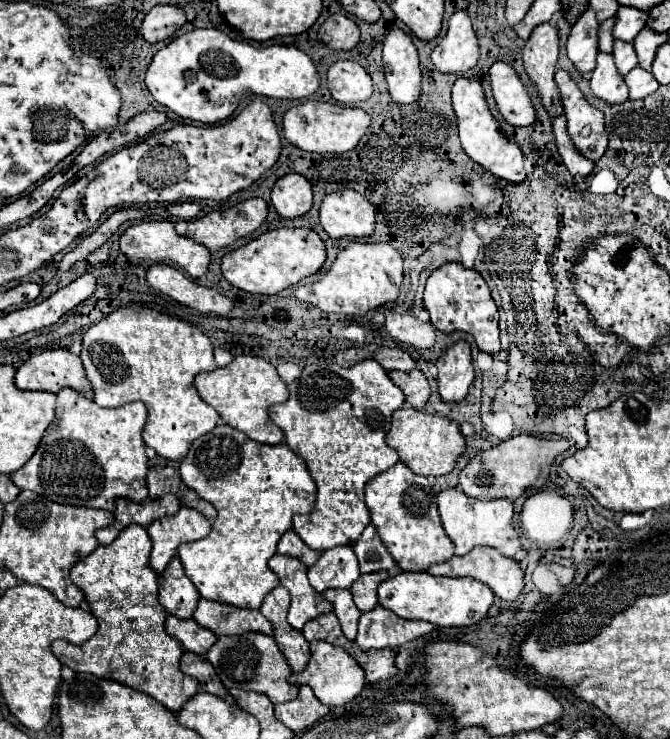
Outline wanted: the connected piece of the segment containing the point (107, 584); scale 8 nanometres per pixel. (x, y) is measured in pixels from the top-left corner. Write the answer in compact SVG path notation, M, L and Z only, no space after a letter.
M129 525L111 545L99 545L85 559L77 561L71 571L71 581L83 591L99 629L83 645L73 645L63 639L53 641L51 651L73 671L113 679L155 697L169 711L179 711L197 693L199 683L179 669L183 649L165 631L167 613L157 601L157 575L149 565L149 555L151 539L145 527Z

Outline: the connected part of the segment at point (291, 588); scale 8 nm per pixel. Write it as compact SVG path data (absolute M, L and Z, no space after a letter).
M273 555L269 561L269 569L279 577L281 585L287 587L287 591L291 593L291 605L287 617L291 627L303 629L303 625L309 619L333 611L333 605L309 585L307 567L299 559L287 555Z

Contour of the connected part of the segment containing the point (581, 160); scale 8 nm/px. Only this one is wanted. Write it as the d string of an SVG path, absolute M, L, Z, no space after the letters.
M563 111L553 117L553 131L555 131L555 139L557 139L559 153L563 157L563 163L567 165L571 175L581 175L581 177L591 175L595 163L589 161L587 157L581 157L581 153L577 153L577 149L573 149L573 141L569 141L569 133L565 129L565 113Z

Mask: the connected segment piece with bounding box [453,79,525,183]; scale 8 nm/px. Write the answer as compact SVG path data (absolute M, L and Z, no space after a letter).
M457 79L453 85L453 109L459 123L459 137L465 153L477 161L481 167L489 169L493 175L507 179L511 183L521 183L525 179L523 169L523 153L517 143L511 143L505 133L501 131L497 119L487 107L485 93L479 81L475 79Z

